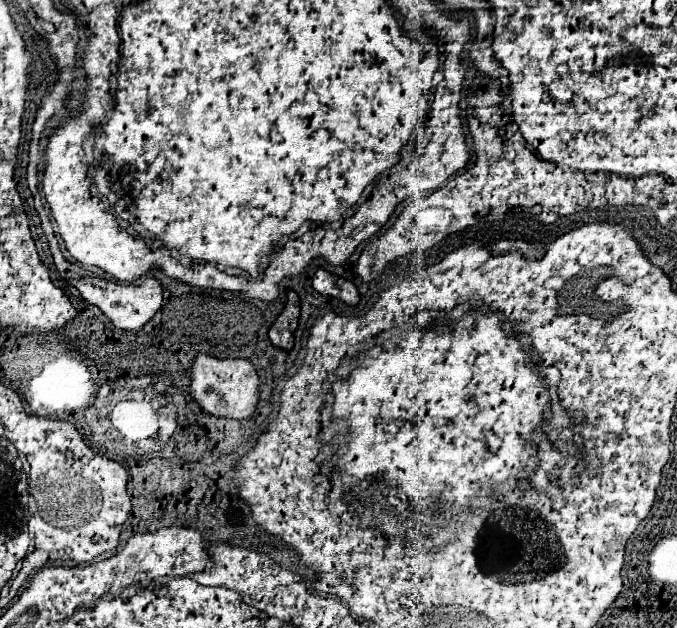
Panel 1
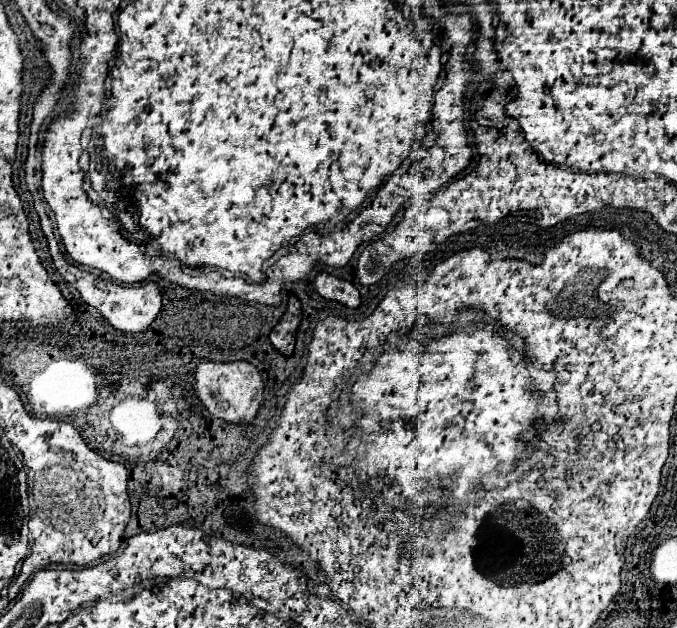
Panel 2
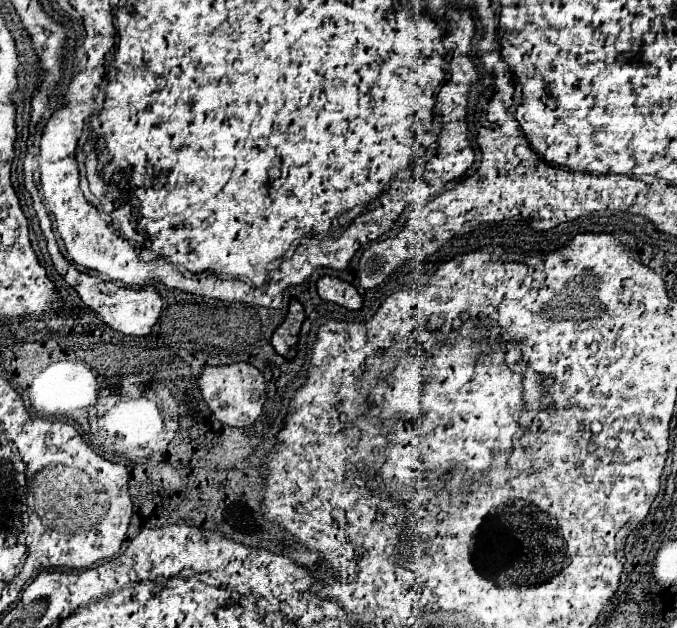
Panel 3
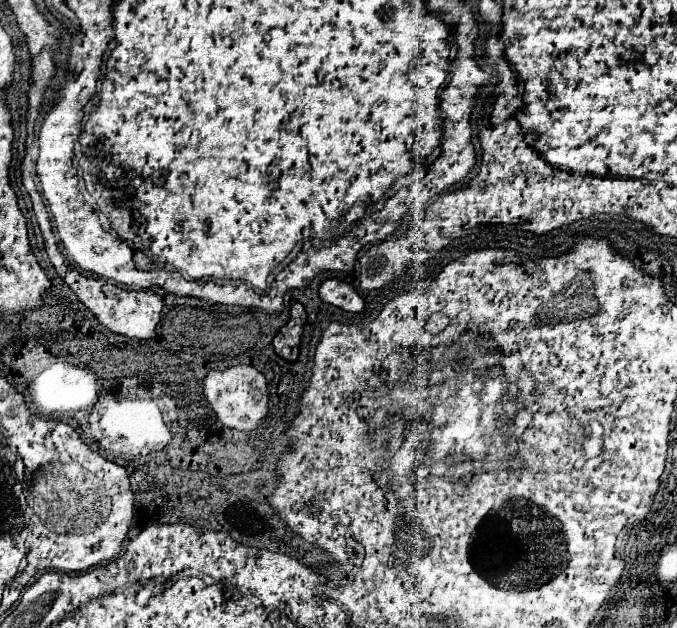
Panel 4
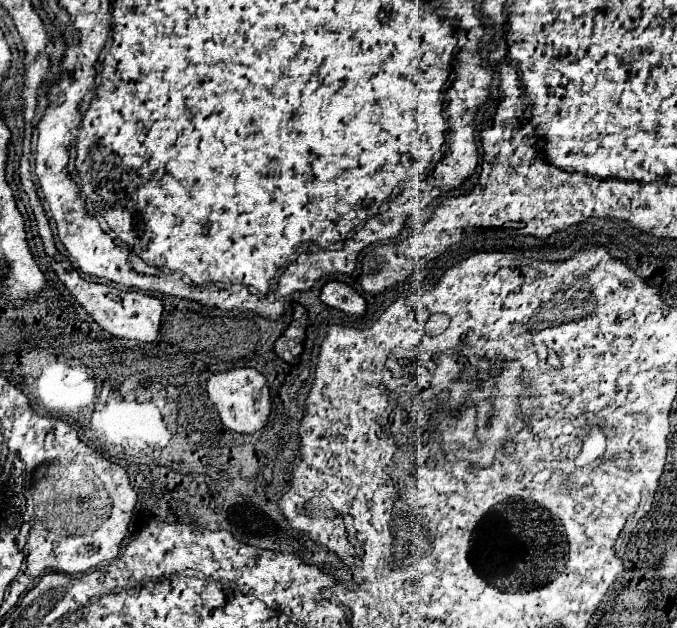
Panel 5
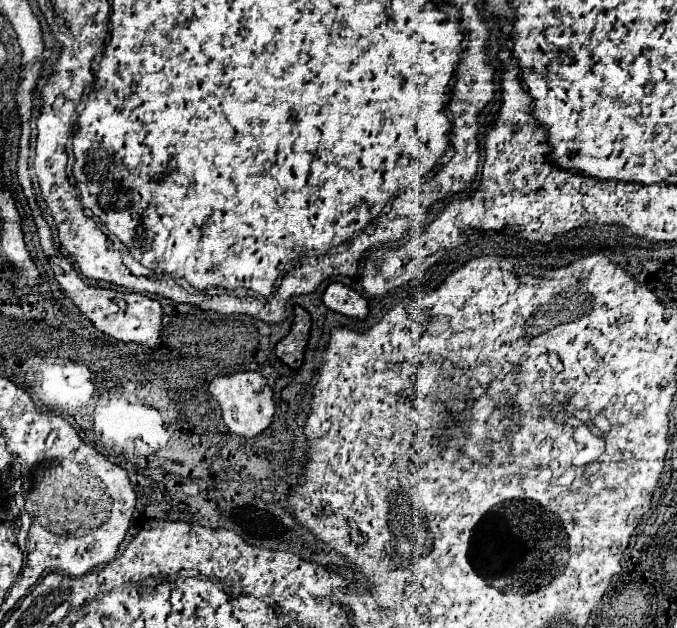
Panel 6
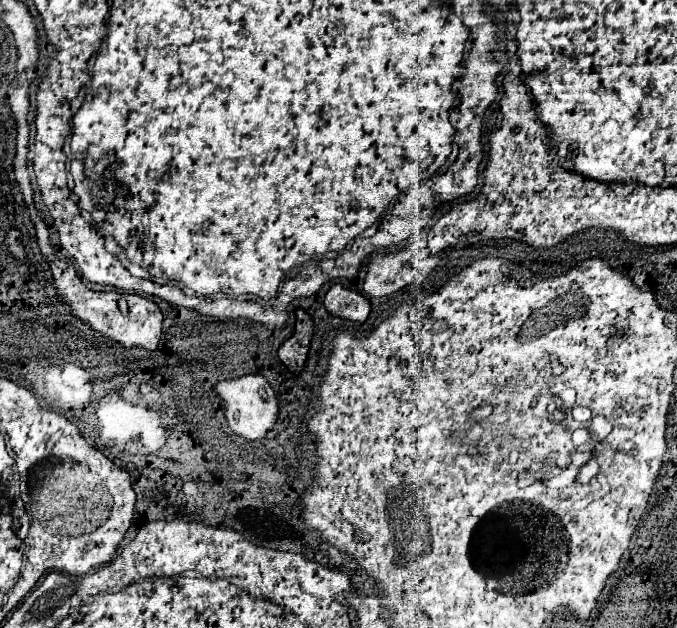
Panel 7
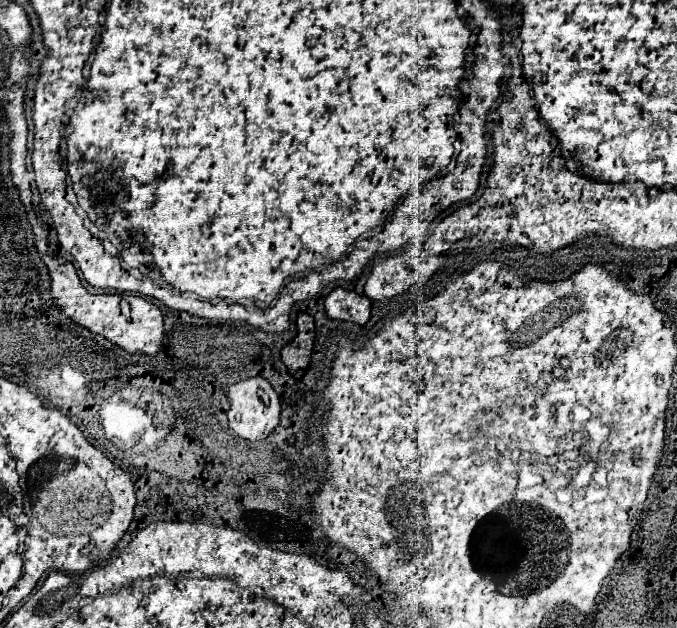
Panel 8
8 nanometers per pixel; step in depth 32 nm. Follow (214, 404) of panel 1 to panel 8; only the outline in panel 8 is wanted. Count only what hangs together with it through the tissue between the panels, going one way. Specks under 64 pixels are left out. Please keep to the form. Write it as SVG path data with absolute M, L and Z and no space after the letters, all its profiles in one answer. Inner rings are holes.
M262 376L256 378L248 378L242 380L238 384L230 384L224 388L228 398L230 398L230 410L228 410L228 420L230 420L230 428L244 440L264 440L268 438L270 432L274 432L274 428L280 424L280 398L274 392L274 388L270 386L268 380L264 380Z

